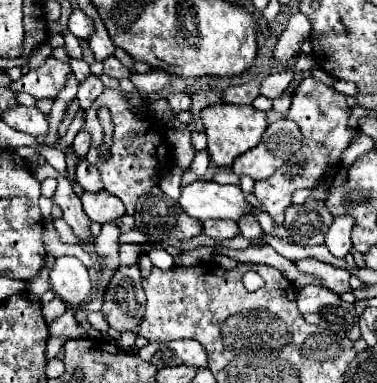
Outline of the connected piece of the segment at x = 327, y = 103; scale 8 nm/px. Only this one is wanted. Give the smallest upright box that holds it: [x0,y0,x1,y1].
[254,77,358,223]

